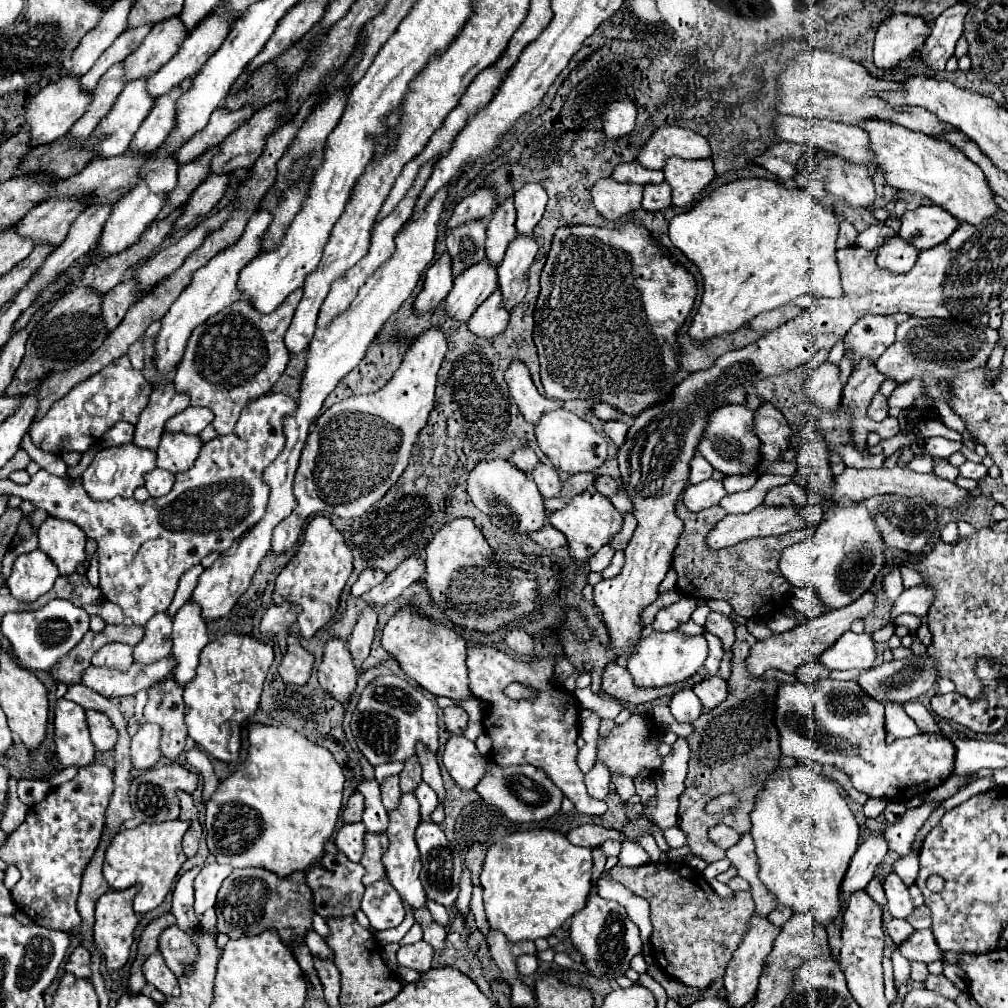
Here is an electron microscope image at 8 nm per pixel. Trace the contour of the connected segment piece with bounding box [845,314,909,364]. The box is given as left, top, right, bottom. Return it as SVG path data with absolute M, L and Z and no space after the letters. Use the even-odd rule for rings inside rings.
M867 314L861 320L863 332L849 332L845 336L845 346L853 350L855 364L861 358L871 358L875 362L895 342L895 330L907 318L909 314L889 314L889 316Z

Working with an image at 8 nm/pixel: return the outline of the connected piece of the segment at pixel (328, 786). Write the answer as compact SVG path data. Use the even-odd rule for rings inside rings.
M249 724L247 730L249 750L245 762L229 778L219 782L215 794L205 804L205 842L219 864L229 864L231 868L265 868L285 878L291 872L307 870L321 858L323 846L335 830L345 776L327 748L309 742L303 734L287 726Z

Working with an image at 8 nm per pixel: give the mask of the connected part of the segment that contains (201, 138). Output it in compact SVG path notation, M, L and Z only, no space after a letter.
M245 106L245 108L237 110L237 112L217 108L211 114L209 124L201 132L197 132L189 142L185 142L183 148L177 152L177 162L179 164L193 162L195 158L199 158L211 146L221 144L233 130L237 130L241 124L245 124L251 116L253 116L251 106Z

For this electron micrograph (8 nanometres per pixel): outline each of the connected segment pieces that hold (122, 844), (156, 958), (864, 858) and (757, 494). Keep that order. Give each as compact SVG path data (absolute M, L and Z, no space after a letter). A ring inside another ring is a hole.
M171 820L171 822L141 824L131 830L119 830L113 836L113 842L105 850L103 876L113 890L125 890L133 884L141 884L141 892L133 900L135 912L145 914L145 912L157 908L165 900L177 872L181 870L183 862L187 860L187 856L181 848L181 838L187 832L187 828L189 828L189 822Z
M153 954L145 960L143 964L143 976L147 982L151 982L157 990L161 990L165 996L177 996L179 994L179 984L177 976L165 966L161 954Z
M875 832L863 842L857 852L853 854L849 862L849 870L845 872L845 878L841 882L841 900L843 900L843 912L847 910L847 900L853 892L865 890L869 880L875 874L875 868L881 864L883 856L887 854L887 842L881 832Z
M763 474L759 476L759 480L753 484L753 488L745 490L745 492L735 492L735 494L727 494L723 500L721 500L721 506L729 512L729 514L739 514L739 512L749 512L753 508L757 508L767 490L775 488L775 486L781 486L781 484L787 484L791 482L791 478L787 476L773 476L773 474Z

